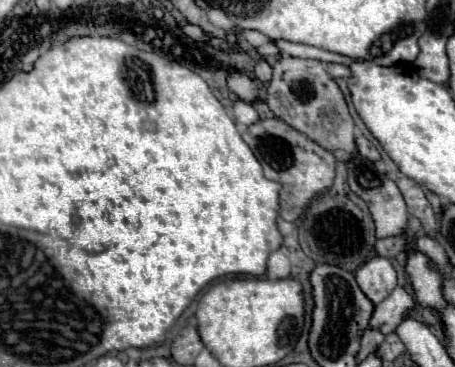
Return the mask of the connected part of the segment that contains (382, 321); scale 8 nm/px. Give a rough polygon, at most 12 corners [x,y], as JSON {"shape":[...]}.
{"shape":[[396,287],[374,305],[370,327],[382,335],[400,325],[414,307],[412,295]]}

